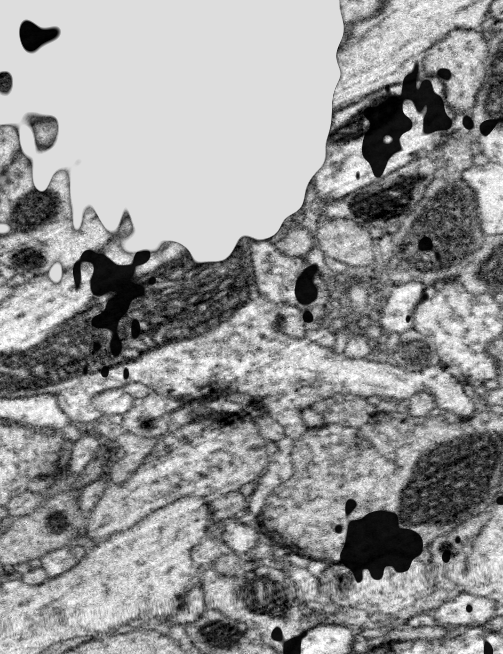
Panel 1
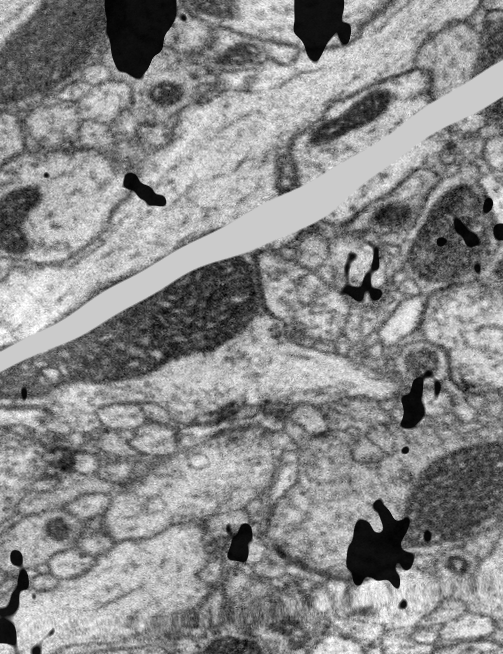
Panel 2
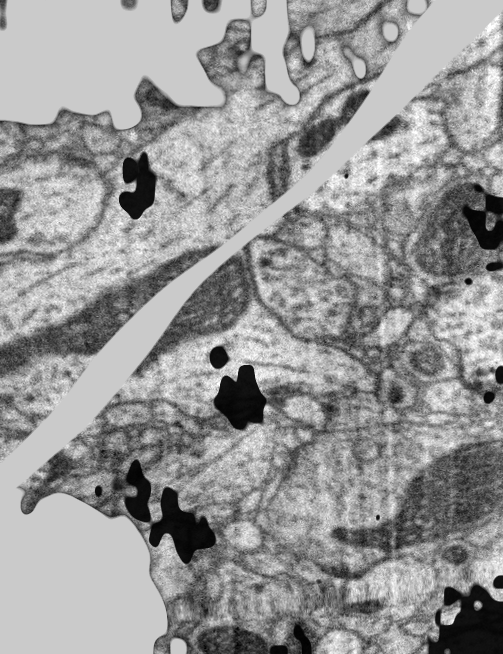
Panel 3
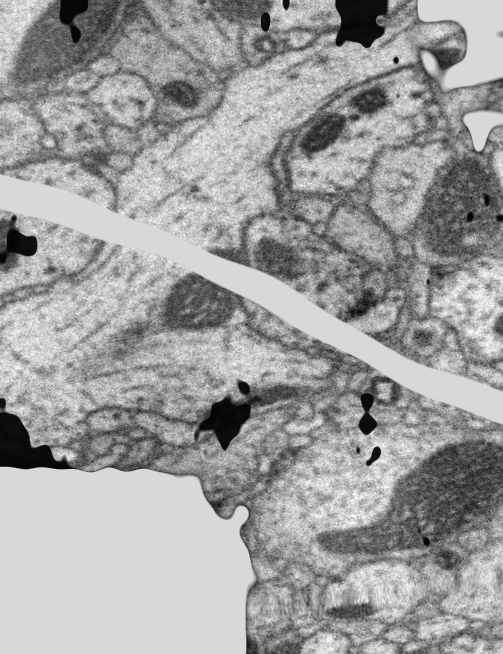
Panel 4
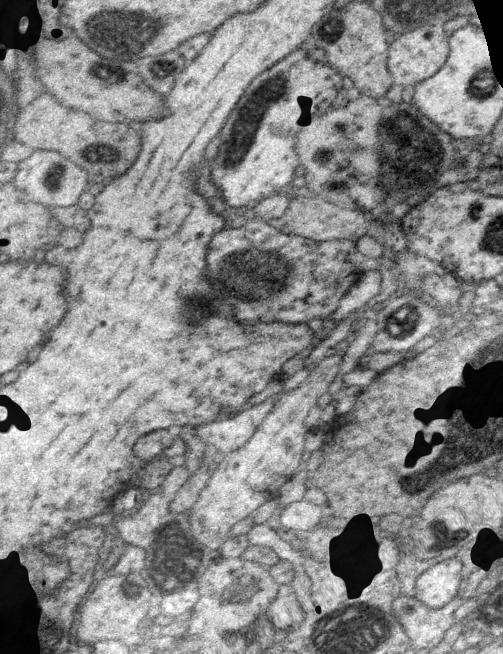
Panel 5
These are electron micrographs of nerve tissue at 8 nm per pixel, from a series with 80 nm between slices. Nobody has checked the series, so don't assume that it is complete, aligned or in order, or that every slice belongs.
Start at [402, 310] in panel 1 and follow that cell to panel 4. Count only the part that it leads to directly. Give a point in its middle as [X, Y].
[382, 316]

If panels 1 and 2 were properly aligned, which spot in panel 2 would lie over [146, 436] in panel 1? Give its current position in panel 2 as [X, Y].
[157, 454]

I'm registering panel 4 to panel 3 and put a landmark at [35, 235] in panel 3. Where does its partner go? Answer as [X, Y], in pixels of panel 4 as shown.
[43, 268]

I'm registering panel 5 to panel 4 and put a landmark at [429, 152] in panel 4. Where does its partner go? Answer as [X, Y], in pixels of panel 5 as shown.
[352, 116]

